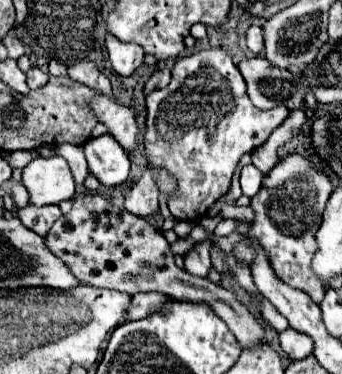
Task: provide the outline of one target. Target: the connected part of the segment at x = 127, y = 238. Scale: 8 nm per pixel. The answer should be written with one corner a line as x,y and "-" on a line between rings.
101,195
75,197
73,209
55,221
51,231
45,235
45,241
47,247
61,257
73,275
85,285
117,289
129,295
159,291
177,301
205,303
225,321
241,349
255,349
265,341
263,325
235,299
233,291
179,269
173,263
173,253
169,251
169,243
161,231
157,231
147,219
115,207

